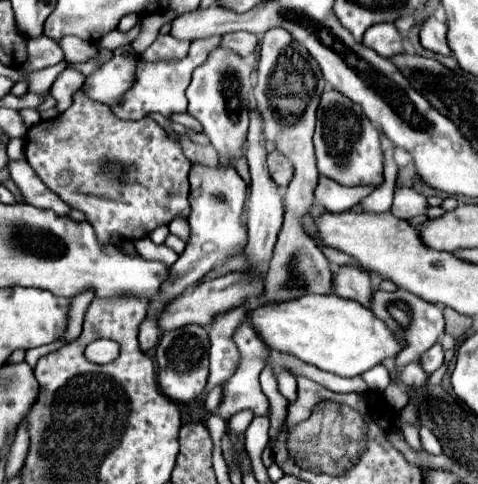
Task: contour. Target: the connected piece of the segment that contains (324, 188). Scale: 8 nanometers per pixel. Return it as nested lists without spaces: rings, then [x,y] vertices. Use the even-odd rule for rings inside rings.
[[[320,177],[318,187],[314,191],[314,197],[318,203],[322,203],[330,213],[344,213],[350,211],[354,205],[358,205],[364,197],[368,197],[376,187],[360,185],[360,187],[344,187],[332,179]]]

